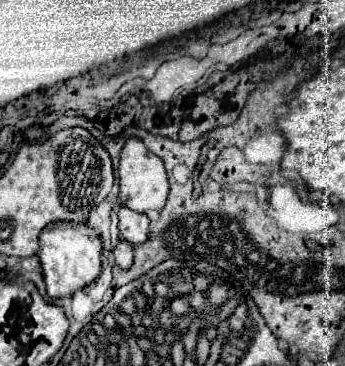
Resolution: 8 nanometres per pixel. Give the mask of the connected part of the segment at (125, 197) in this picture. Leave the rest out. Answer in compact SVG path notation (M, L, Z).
M130 137L120 151L120 203L138 213L146 213L150 209L160 211L166 203L168 189L170 187L162 159L152 155L152 151L148 151L140 139Z

